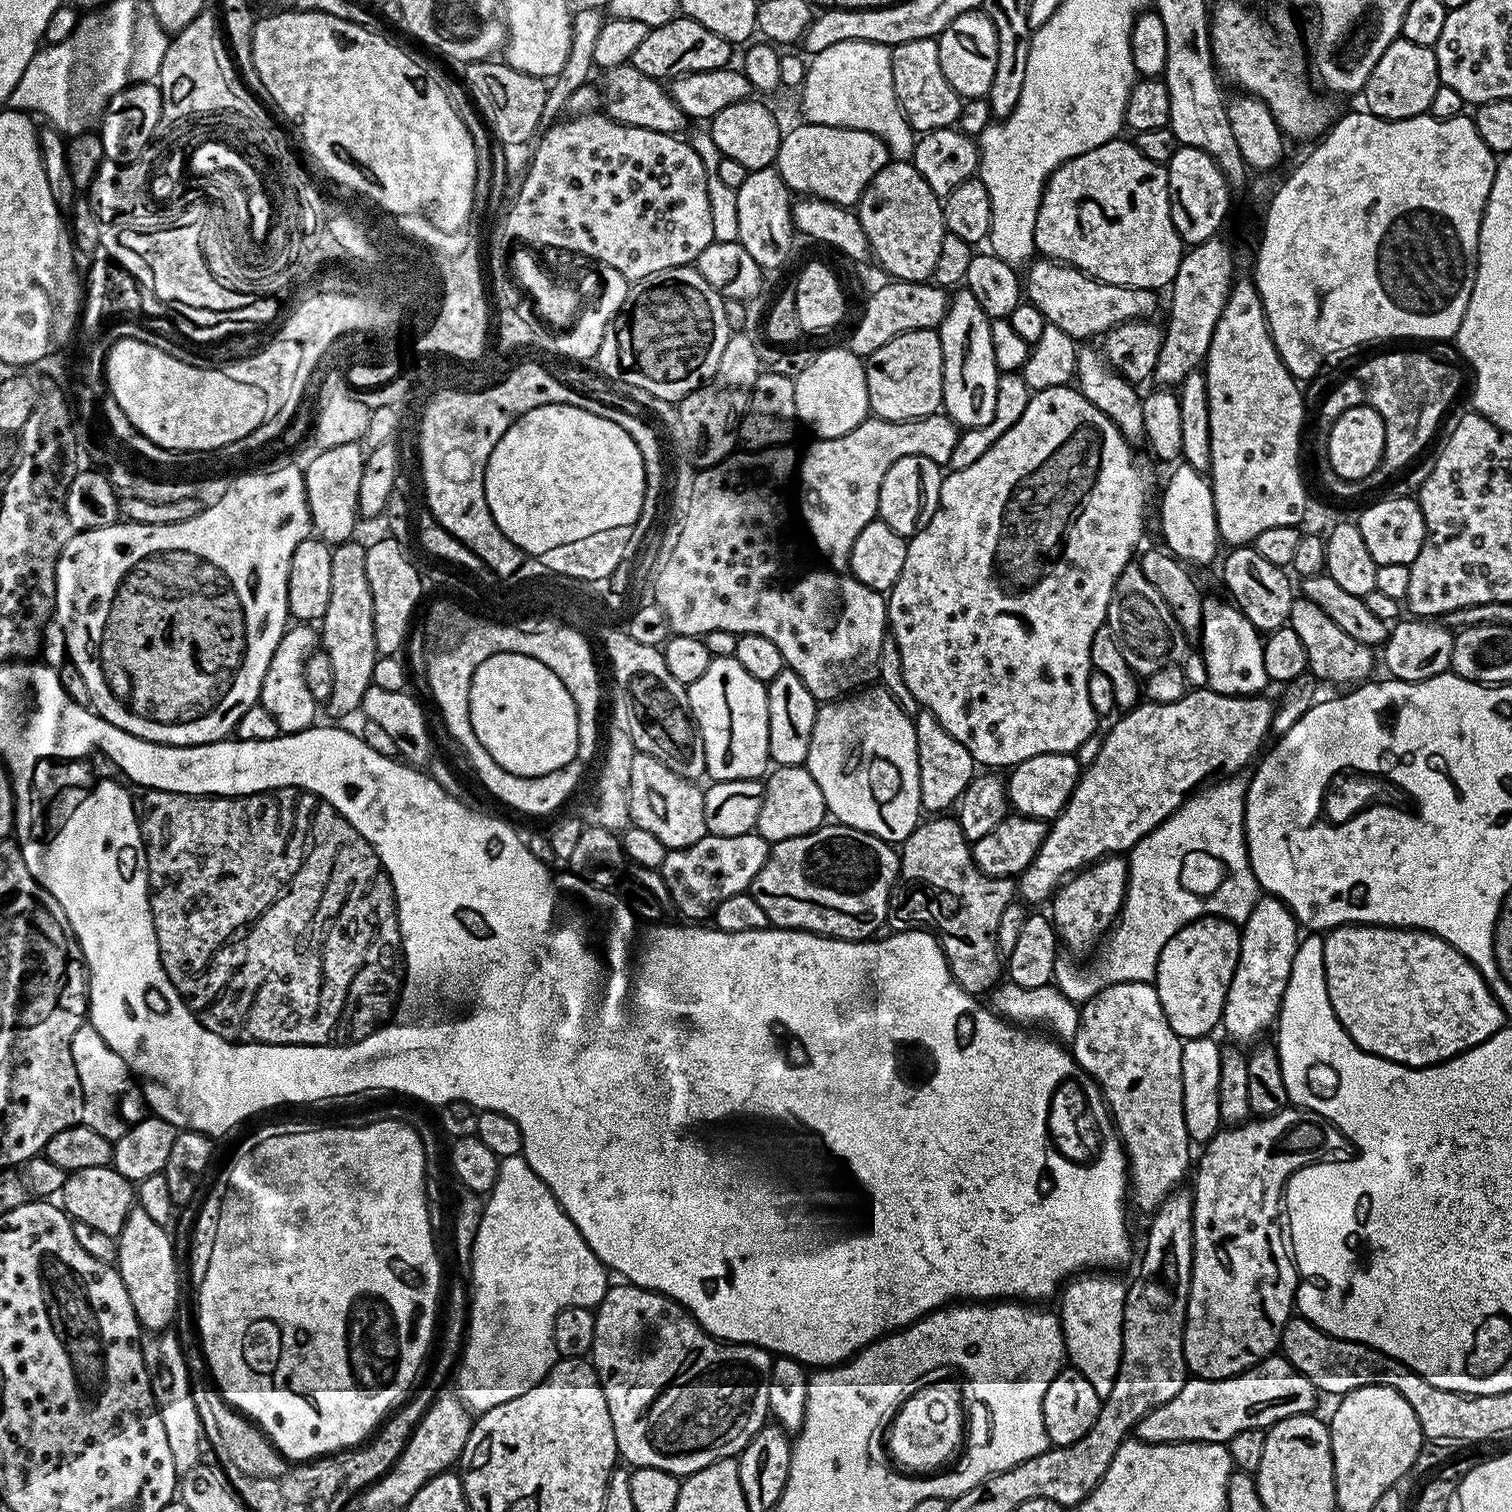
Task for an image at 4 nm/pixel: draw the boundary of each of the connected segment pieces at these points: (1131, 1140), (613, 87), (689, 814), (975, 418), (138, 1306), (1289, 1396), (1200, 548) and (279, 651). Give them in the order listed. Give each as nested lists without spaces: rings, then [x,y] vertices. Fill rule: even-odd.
[[[1122,982],[1121,984],[1112,984],[1109,988],[1104,988],[1098,995],[1089,1000],[1083,1001],[1080,1011],[1080,1021],[1077,1024],[1077,1032],[1070,1040],[1070,1053],[1075,1063],[1079,1064],[1080,1069],[1087,1076],[1091,1076],[1097,1084],[1100,1085],[1100,1091],[1104,1094],[1104,1100],[1108,1103],[1108,1110],[1112,1114],[1112,1123],[1116,1126],[1119,1139],[1122,1141],[1122,1147],[1126,1153],[1128,1161],[1128,1171],[1130,1173],[1130,1200],[1137,1204],[1145,1214],[1151,1214],[1160,1207],[1160,1204],[1169,1192],[1175,1192],[1181,1187],[1180,1179],[1184,1175],[1189,1175],[1190,1160],[1188,1164],[1188,1131],[1184,1121],[1184,1111],[1182,1110],[1182,1038],[1174,1034],[1166,1014],[1162,1010],[1162,1002],[1156,993],[1155,983],[1149,982]]]
[[[631,63],[619,64],[603,73],[604,84],[599,85],[603,115],[621,124],[638,126],[646,130],[659,132],[683,133],[683,128],[690,124],[689,117],[672,101],[672,93],[661,81],[650,78],[633,68]]]
[[[637,754],[634,762],[630,766],[630,814],[632,815],[631,823],[642,830],[650,830],[658,842],[662,842],[669,850],[674,848],[685,848],[698,838],[709,835],[706,826],[706,814],[704,813],[704,792],[699,783],[682,778],[674,774],[658,758]]]
[[[967,286],[957,287],[951,293],[938,331],[942,346],[942,412],[960,430],[984,428],[996,416],[1002,373],[996,366],[994,342],[990,342],[991,329],[992,320],[982,306],[978,306],[978,298],[970,294]]]
[[[133,1206],[116,1240],[115,1267],[126,1286],[126,1294],[130,1294],[130,1306],[134,1306],[141,1329],[152,1334],[164,1332],[177,1319],[176,1307],[180,1304],[178,1261],[168,1231],[165,1225],[154,1222],[146,1210]]]
[[[1282,1354],[1267,1356],[1265,1360],[1259,1360],[1254,1366],[1250,1366],[1245,1372],[1234,1374],[1230,1378],[1202,1378],[1192,1376],[1170,1402],[1162,1402],[1154,1410],[1150,1410],[1134,1429],[1135,1439],[1147,1444],[1227,1444],[1234,1438],[1234,1434],[1242,1434],[1242,1430],[1251,1428],[1263,1428],[1265,1430],[1273,1424],[1282,1422],[1286,1418],[1306,1416],[1317,1411],[1316,1399],[1318,1393],[1314,1382],[1306,1378]]]
[[[1183,462],[1177,463],[1160,496],[1160,532],[1164,535],[1163,547],[1185,565],[1208,564],[1222,548],[1214,494],[1209,477]]]
[[[304,622],[289,627],[284,637],[280,639],[280,645],[274,650],[274,658],[270,658],[266,678],[262,678],[262,690],[258,702],[266,710],[270,710],[270,714],[274,714],[274,722],[278,722],[280,731],[284,734],[301,732],[317,723],[318,702],[310,694],[304,673],[304,664],[318,644],[317,629],[315,632],[312,628],[315,627]]]

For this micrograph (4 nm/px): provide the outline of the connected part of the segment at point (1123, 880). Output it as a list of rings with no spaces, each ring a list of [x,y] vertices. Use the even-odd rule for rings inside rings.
[[[1120,854],[1106,856],[1069,875],[1050,901],[1050,919],[1056,926],[1063,947],[1065,944],[1072,952],[1088,952],[1096,943],[1099,945],[1115,925],[1127,892],[1128,861]]]

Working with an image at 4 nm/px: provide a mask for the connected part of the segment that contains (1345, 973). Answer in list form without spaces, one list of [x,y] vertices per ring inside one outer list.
[[[1341,924],[1339,928],[1331,929],[1324,936],[1324,969],[1330,1006],[1346,1034],[1350,1034],[1350,1038],[1363,1052],[1393,1060],[1395,1064],[1407,1064],[1410,1068],[1427,1068],[1430,1064],[1440,1064],[1443,1060],[1460,1055],[1473,1044],[1481,1044],[1506,1024],[1504,1008],[1496,999],[1496,995],[1488,989],[1488,984],[1479,970],[1458,949],[1450,946],[1450,942],[1420,928],[1387,928],[1384,924]]]

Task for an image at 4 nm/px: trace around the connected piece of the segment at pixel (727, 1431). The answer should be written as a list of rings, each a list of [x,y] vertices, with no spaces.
[[[616,1283],[609,1287],[602,1302],[597,1304],[594,1309],[596,1321],[594,1322],[594,1342],[590,1353],[590,1363],[596,1369],[596,1376],[606,1394],[606,1406],[610,1406],[610,1422],[614,1422],[617,1453],[623,1459],[625,1456],[629,1460],[627,1463],[633,1469],[666,1470],[681,1478],[693,1476],[698,1470],[719,1460],[739,1457],[747,1444],[754,1438],[754,1434],[758,1434],[758,1430],[764,1427],[770,1416],[768,1399],[770,1398],[770,1374],[772,1373],[773,1357],[768,1349],[758,1348],[755,1344],[721,1342],[717,1337],[708,1333],[677,1300],[671,1300],[670,1297],[662,1295],[661,1292],[653,1292],[650,1288],[640,1288],[636,1284]]]

